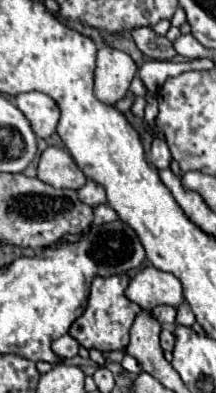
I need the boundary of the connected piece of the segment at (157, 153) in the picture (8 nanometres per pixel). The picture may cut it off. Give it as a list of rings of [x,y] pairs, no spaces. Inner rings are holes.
[[[154,139],[154,143],[152,143],[152,151],[150,151],[150,161],[152,161],[152,165],[156,167],[156,169],[168,169],[168,165],[170,165],[170,151],[168,151],[168,145],[166,145],[166,141],[164,139]]]

